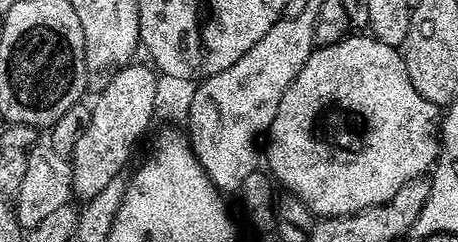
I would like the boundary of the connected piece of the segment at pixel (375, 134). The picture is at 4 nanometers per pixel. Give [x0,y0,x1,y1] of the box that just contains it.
[264,33,440,217]

